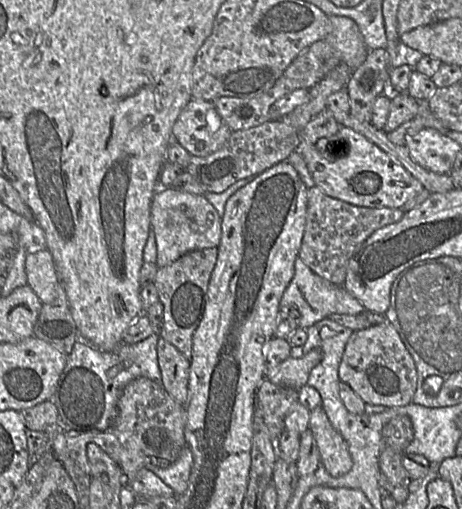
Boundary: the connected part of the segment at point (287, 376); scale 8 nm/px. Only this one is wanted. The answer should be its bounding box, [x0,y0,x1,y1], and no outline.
[267,348,322,390]

